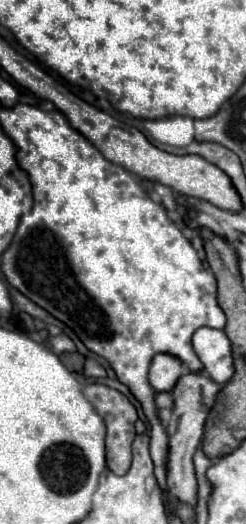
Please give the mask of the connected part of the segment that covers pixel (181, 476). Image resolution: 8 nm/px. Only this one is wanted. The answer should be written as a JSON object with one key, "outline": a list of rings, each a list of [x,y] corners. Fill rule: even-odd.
{"outline":[[[187,372],[185,376],[179,378],[179,382],[175,384],[175,388],[171,392],[171,396],[175,400],[175,408],[173,408],[171,420],[167,424],[167,432],[169,432],[167,488],[169,488],[169,498],[173,502],[175,500],[183,500],[183,502],[195,506],[195,500],[197,500],[197,480],[195,480],[195,468],[193,468],[193,454],[195,454],[197,446],[201,444],[203,426],[205,426],[209,410],[215,404],[215,396],[217,396],[219,390],[221,390],[221,384],[211,380],[207,374]]]}

